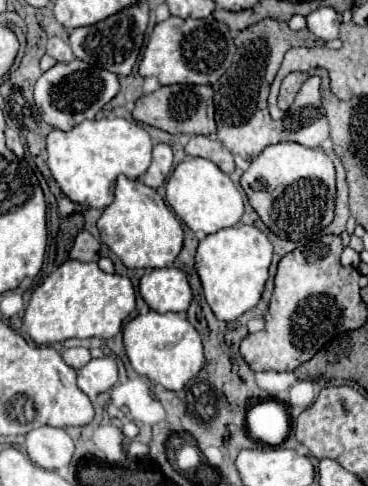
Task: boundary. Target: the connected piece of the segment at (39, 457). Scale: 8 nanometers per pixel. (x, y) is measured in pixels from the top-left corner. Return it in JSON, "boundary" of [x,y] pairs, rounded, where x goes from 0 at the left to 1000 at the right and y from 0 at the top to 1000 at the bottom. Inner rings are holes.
{"boundary":[[[106,877],[68,893],[68,926],[79,942],[128,967],[160,967],[166,959],[182,959],[198,938],[198,905],[177,889],[182,881],[215,877]]]}

